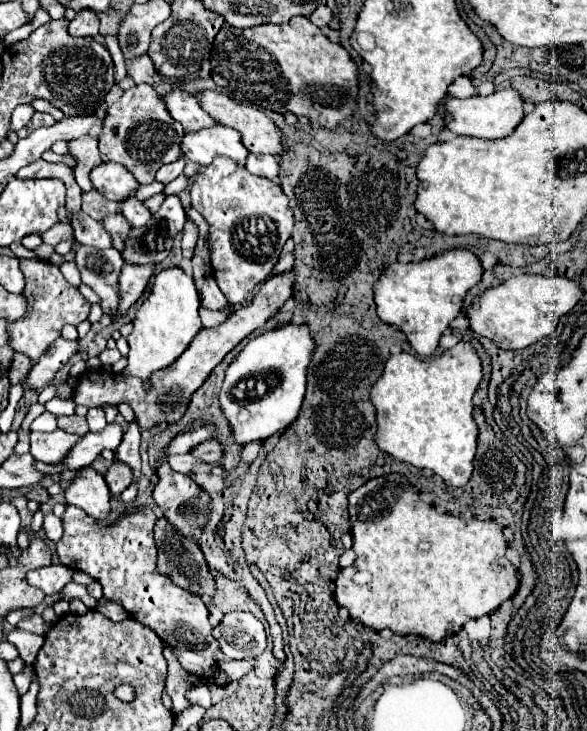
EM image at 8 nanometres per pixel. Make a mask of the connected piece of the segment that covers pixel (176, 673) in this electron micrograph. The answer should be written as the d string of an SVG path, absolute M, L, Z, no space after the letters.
M165 646L165 658L169 662L169 676L167 676L167 684L165 684L165 692L171 696L173 706L171 710L175 714L181 714L185 708L191 706L191 702L185 698L185 692L189 688L189 674L177 664L177 658L171 656L173 652L169 650L169 646Z

